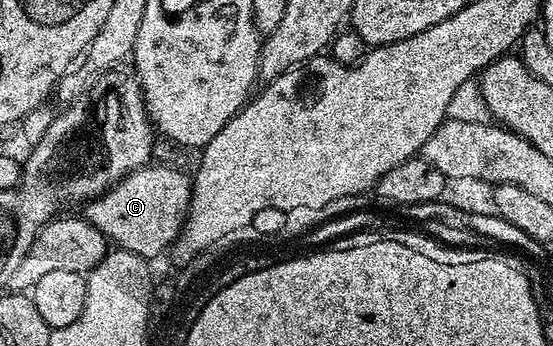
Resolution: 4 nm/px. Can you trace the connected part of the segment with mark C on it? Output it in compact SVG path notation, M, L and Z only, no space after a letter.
M155 164L124 176L109 192L103 192L100 199L89 200L82 212L83 219L94 225L117 249L145 258L160 256L171 249L184 231L188 203L192 200L189 173Z

